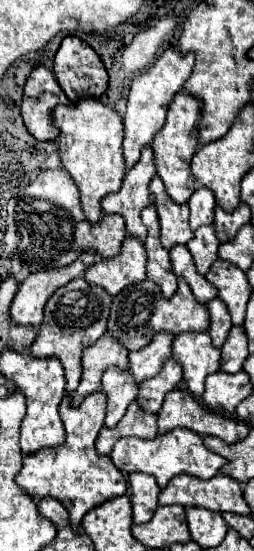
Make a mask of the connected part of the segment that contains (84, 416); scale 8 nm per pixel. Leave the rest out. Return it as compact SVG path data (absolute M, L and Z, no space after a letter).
M92 392L88 394L80 406L70 406L70 394L60 404L60 416L64 420L66 428L66 440L64 444L56 448L44 448L34 454L24 456L24 466L16 474L16 482L20 488L24 488L34 500L40 500L44 496L52 496L64 504L64 508L70 514L70 524L74 532L80 532L82 518L92 508L104 504L106 500L112 500L116 496L126 494L128 484L124 474L114 466L110 456L100 456L94 448L94 442L98 438L100 428L104 426L106 416L106 396L104 392Z

